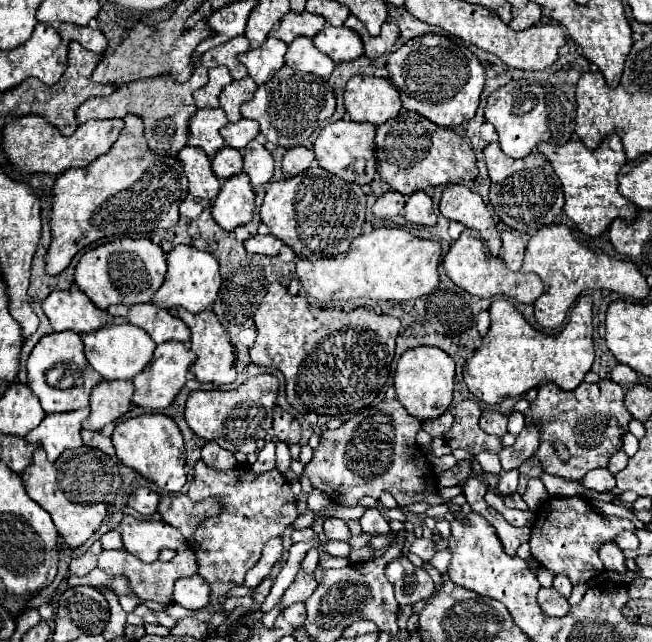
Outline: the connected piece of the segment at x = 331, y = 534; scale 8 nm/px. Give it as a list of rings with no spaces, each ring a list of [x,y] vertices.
[[[335,517],[325,519],[325,527],[323,527],[323,529],[325,529],[327,539],[349,541],[349,537],[351,537],[351,533],[349,533],[349,529],[347,529],[347,525],[345,525],[343,519],[335,519]]]

